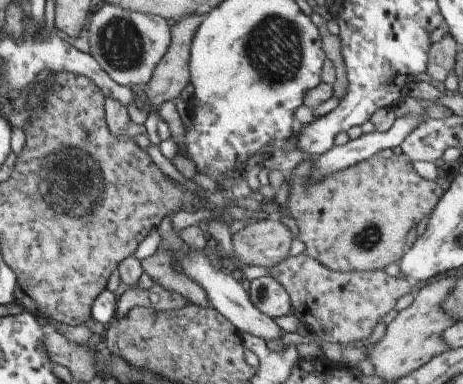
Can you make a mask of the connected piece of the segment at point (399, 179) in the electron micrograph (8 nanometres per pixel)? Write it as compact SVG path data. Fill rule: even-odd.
M376 153L320 180L310 178L310 168L314 162L316 157L311 157L300 162L294 170L286 172L290 184L286 205L300 230L296 237L306 245L304 253L334 272L382 270L397 263L405 253L404 246L409 231L416 228L424 217L431 216L433 208L445 193L440 182L420 178L414 170L413 162L405 155L384 158L381 153Z

